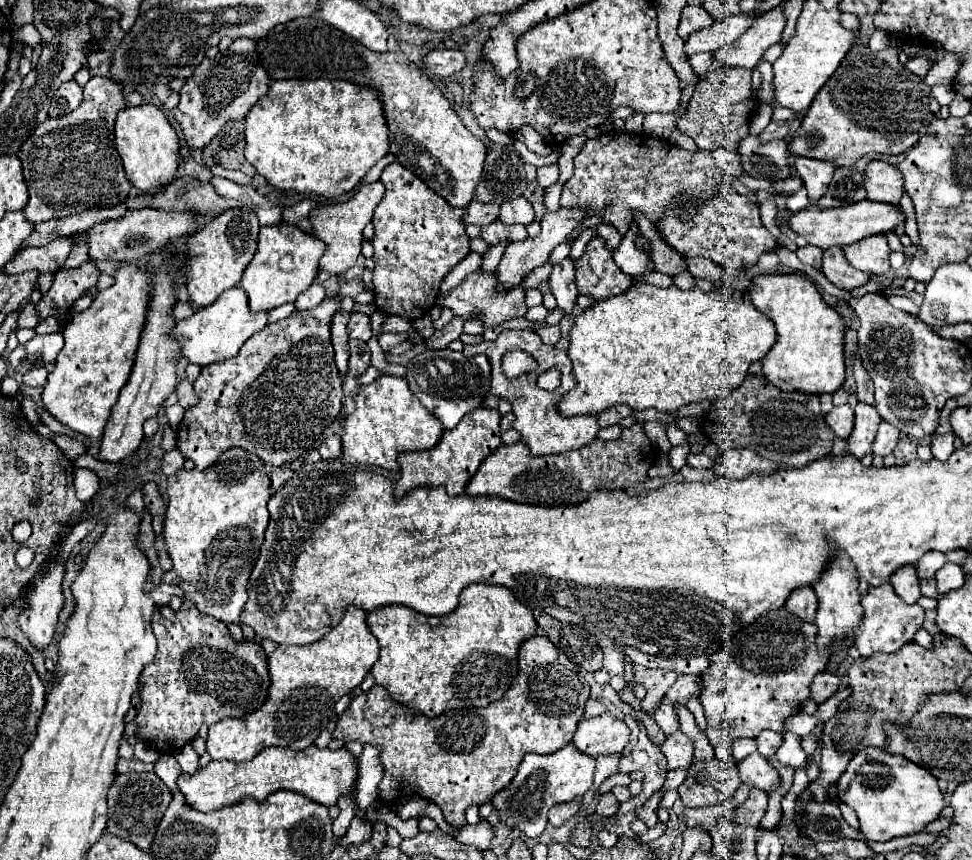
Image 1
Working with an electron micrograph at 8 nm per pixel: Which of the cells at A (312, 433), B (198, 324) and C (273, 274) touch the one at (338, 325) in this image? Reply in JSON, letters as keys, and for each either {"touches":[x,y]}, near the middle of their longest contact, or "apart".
{"A":{"touches":[332,345]},"B":"apart","C":"apart"}

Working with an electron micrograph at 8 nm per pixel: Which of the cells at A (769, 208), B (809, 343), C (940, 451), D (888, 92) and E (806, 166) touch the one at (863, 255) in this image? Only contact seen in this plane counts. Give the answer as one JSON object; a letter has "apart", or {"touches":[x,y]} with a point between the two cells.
{"A":"apart","B":"apart","C":"apart","D":"apart","E":"apart"}

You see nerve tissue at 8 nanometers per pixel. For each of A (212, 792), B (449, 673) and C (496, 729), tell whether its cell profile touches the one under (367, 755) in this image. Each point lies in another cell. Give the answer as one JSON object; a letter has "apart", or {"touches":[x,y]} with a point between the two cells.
{"A":{"touches":[356,780]},"B":"apart","C":{"touches":[382,765]}}

